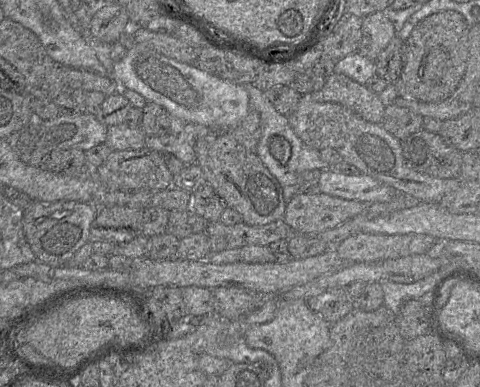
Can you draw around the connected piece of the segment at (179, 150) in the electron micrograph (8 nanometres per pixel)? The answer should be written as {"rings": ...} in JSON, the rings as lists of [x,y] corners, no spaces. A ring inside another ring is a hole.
{"rings":[[[188,122],[179,134],[164,136],[147,136],[145,147],[159,153],[171,153],[180,159],[185,165],[196,163],[195,143],[201,137],[212,130],[207,126]]]}

